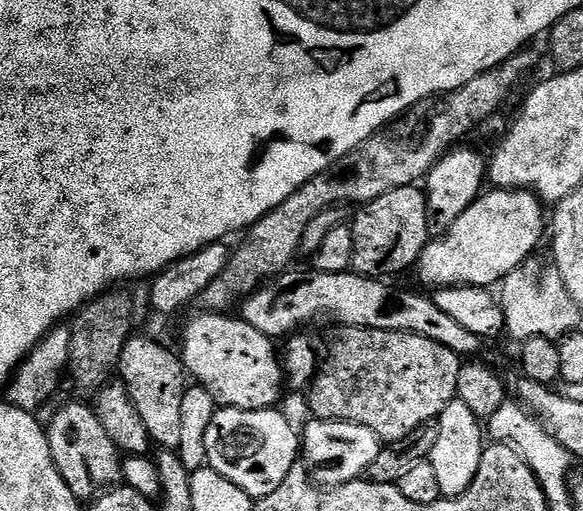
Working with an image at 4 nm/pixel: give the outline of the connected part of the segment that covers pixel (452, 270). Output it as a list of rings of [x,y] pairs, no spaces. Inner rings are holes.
[[[495,188],[484,191],[453,222],[453,226],[438,238],[432,239],[425,246],[417,265],[419,280],[423,284],[428,284],[431,290],[436,288],[453,288],[456,284],[468,284],[478,288],[491,288],[502,282],[511,271],[517,271],[524,267],[526,260],[530,258],[531,251],[539,244],[539,239],[545,236],[545,216],[543,220],[543,208],[538,196],[530,190],[520,190],[518,188]]]

